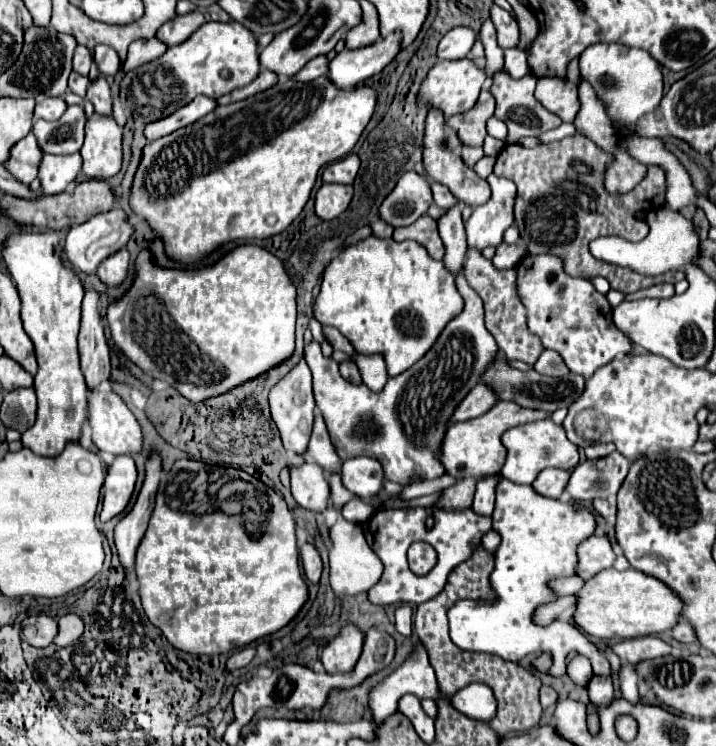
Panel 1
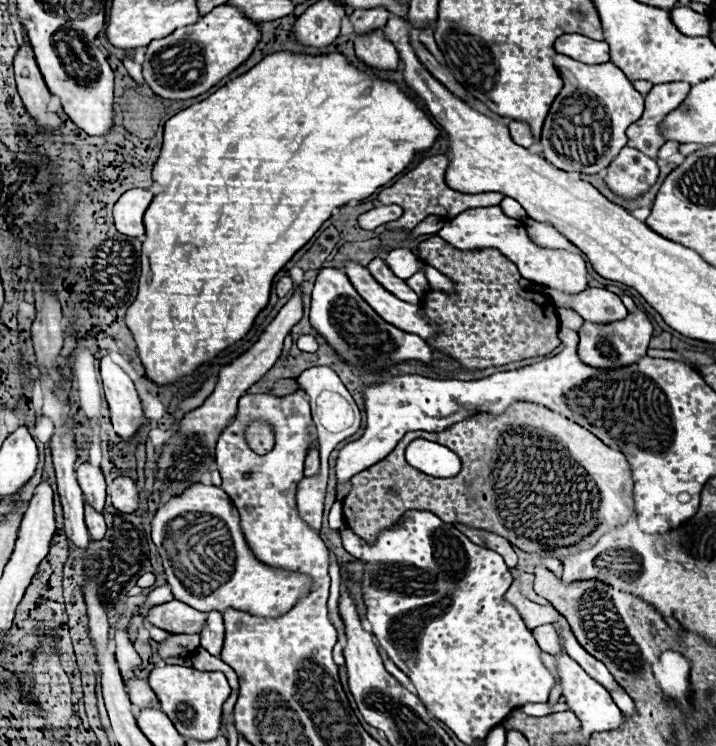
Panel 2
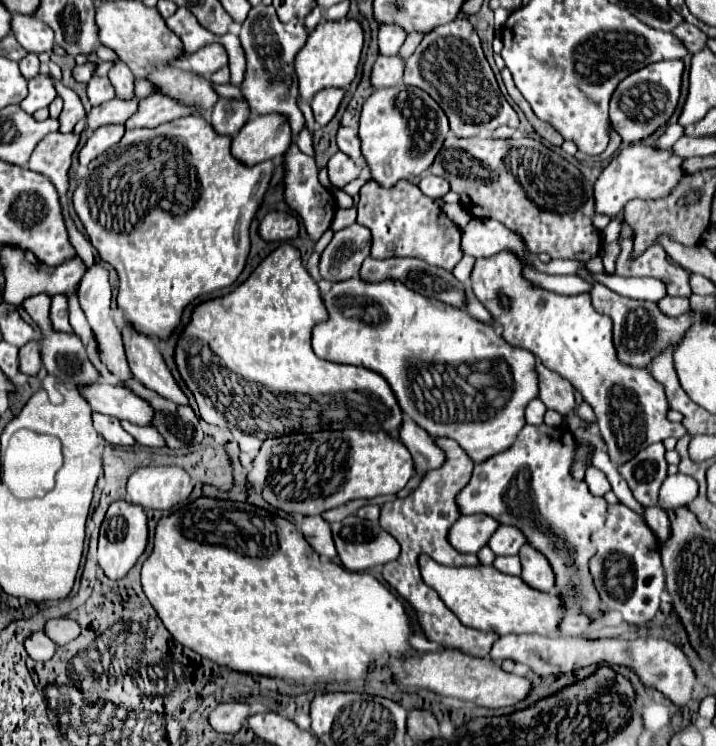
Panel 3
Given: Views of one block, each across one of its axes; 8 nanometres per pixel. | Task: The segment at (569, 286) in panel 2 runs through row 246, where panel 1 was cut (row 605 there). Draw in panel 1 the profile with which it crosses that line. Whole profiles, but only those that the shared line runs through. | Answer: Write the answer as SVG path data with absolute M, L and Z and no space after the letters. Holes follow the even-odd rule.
M506 478L496 488L496 508L492 514L492 528L500 532L502 542L496 548L496 568L490 576L490 584L498 594L496 602L474 602L460 600L448 610L450 638L462 650L500 654L504 660L519 662L531 653L552 652L552 676L566 672L566 654L575 651L580 654L596 653L593 663L593 677L611 675L611 666L602 652L574 626L556 618L548 626L534 622L538 606L554 602L558 594L548 586L556 578L576 574L576 546L590 538L596 530L596 518L590 510L576 508L566 500L552 500L536 494L532 486L512 484Z

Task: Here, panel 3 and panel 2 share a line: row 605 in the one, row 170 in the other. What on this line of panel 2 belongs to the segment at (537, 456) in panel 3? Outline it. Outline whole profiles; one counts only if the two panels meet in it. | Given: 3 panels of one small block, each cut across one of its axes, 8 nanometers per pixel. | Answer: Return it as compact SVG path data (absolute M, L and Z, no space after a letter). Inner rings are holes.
M556 54L554 66L564 80L564 88L556 96L544 122L542 154L560 170L596 174L604 170L606 164L612 162L612 158L626 146L626 128L640 120L644 112L644 96L632 88L632 82L612 62L582 64L568 56ZM578 100L596 100L600 106L578 106ZM574 114L584 116L584 122L580 122L584 128L582 136L574 136Z

